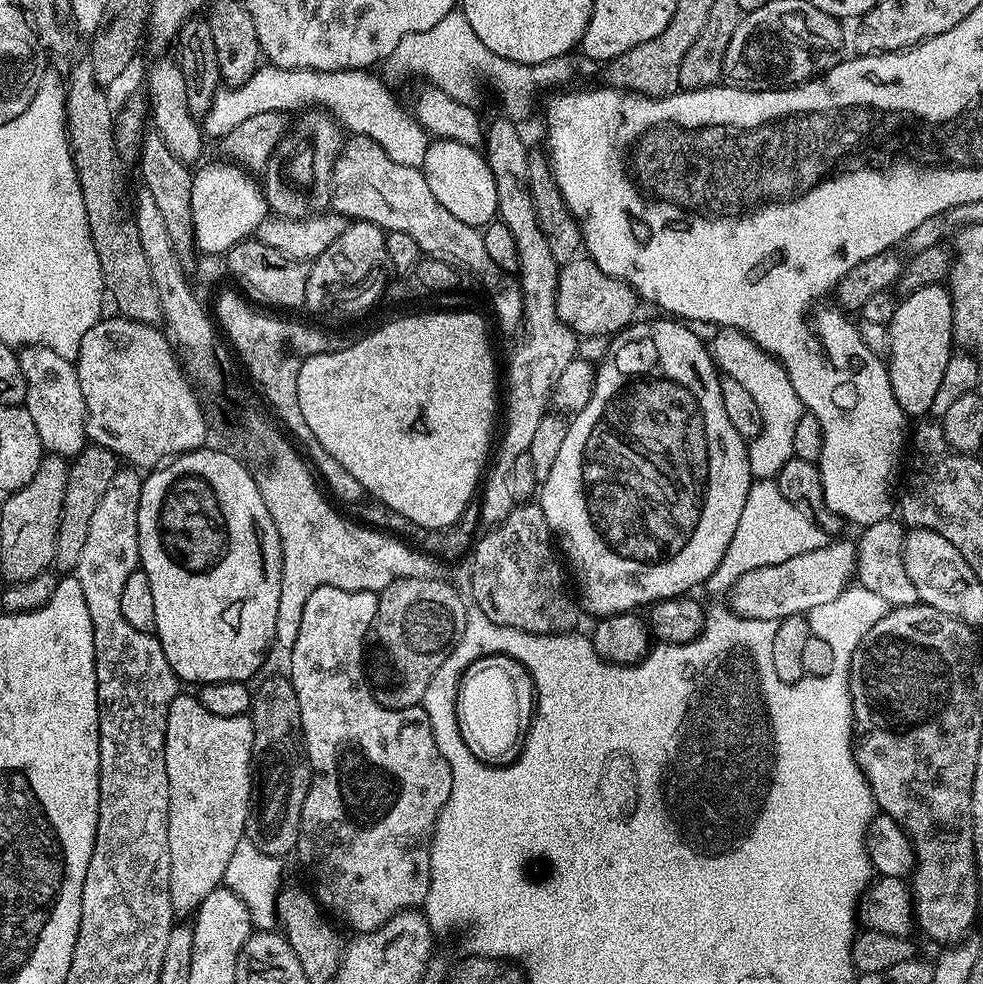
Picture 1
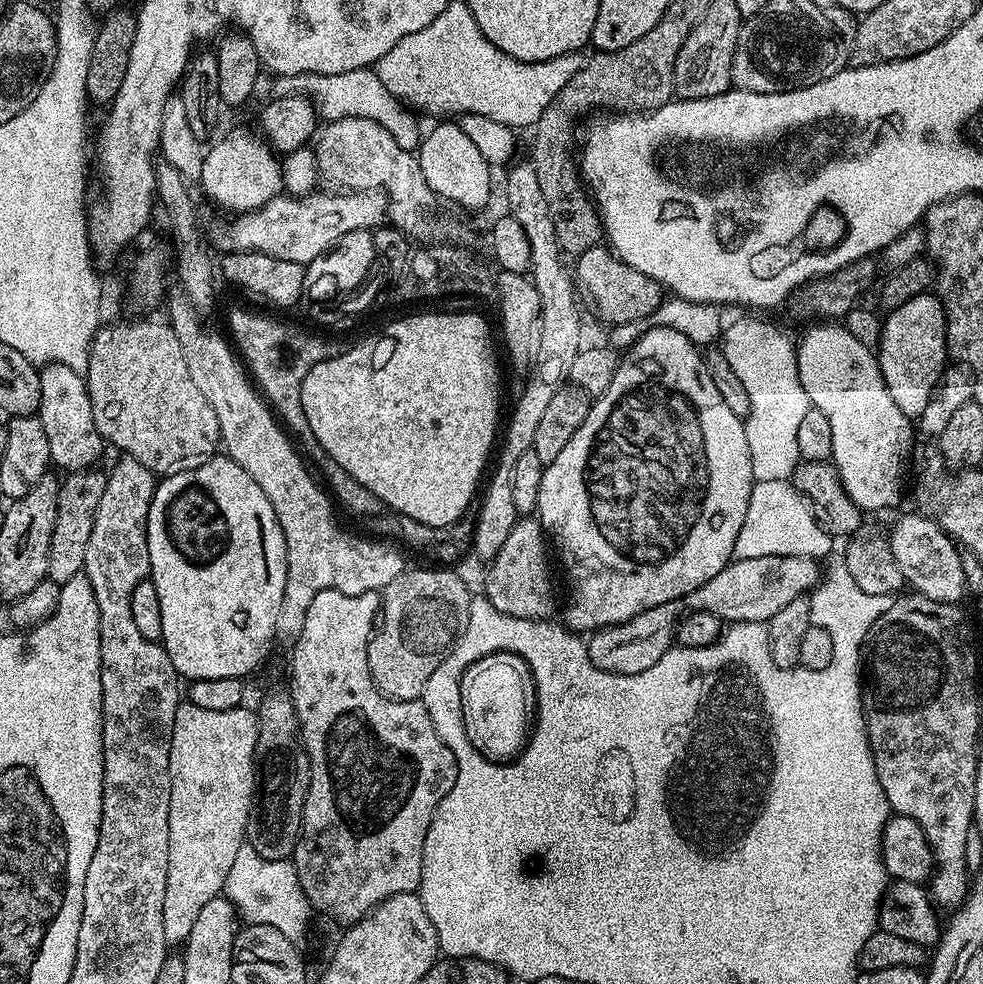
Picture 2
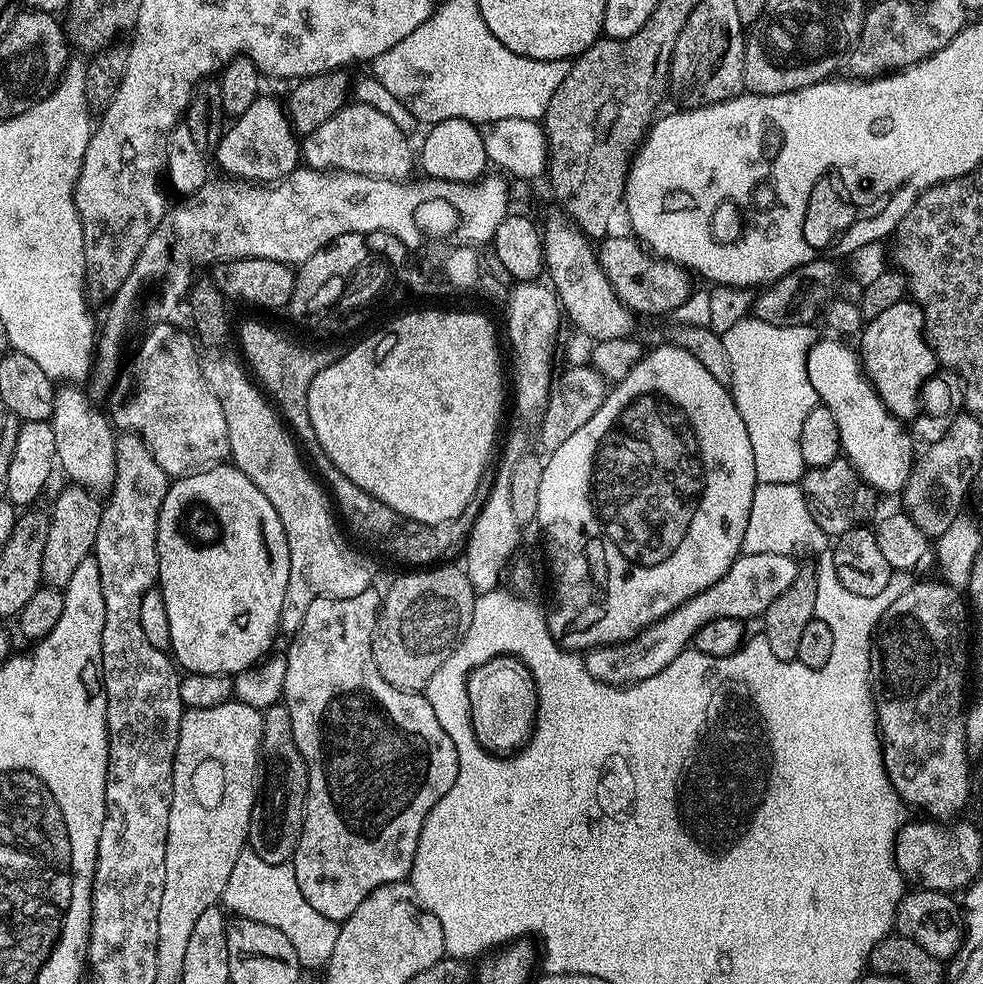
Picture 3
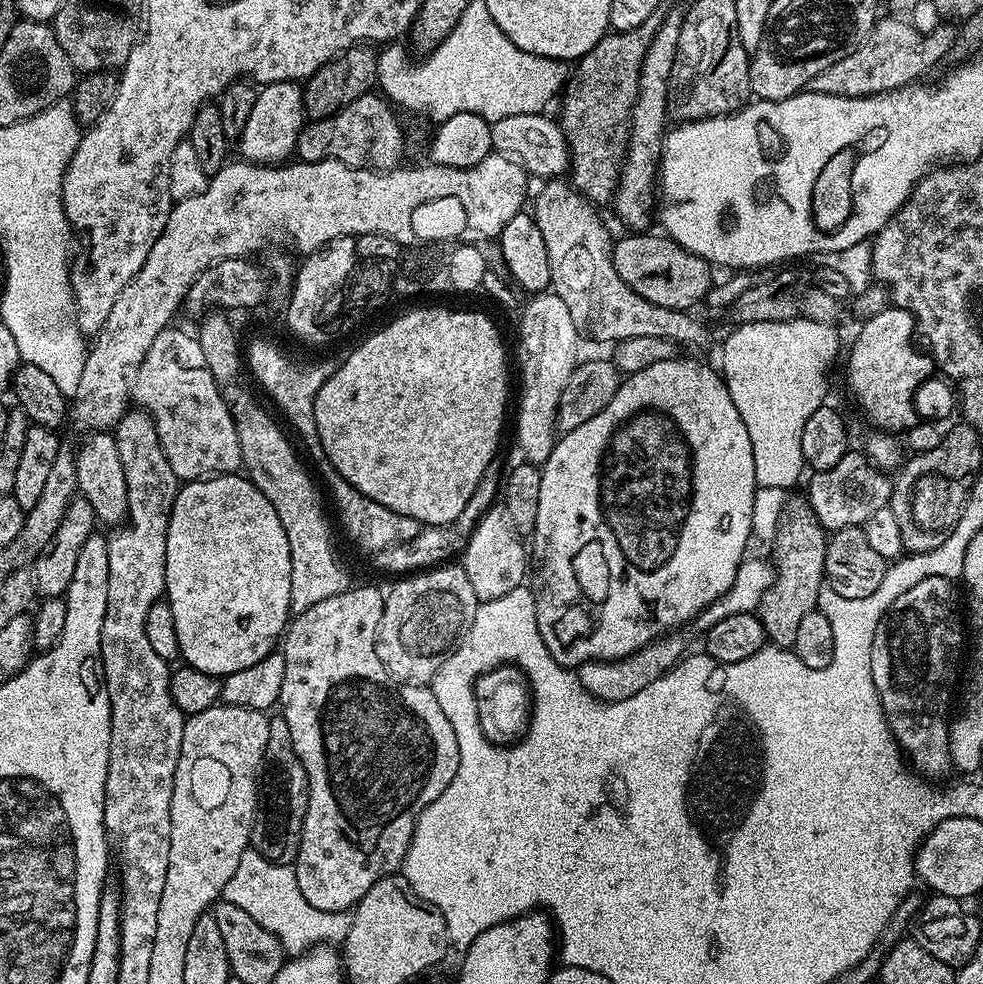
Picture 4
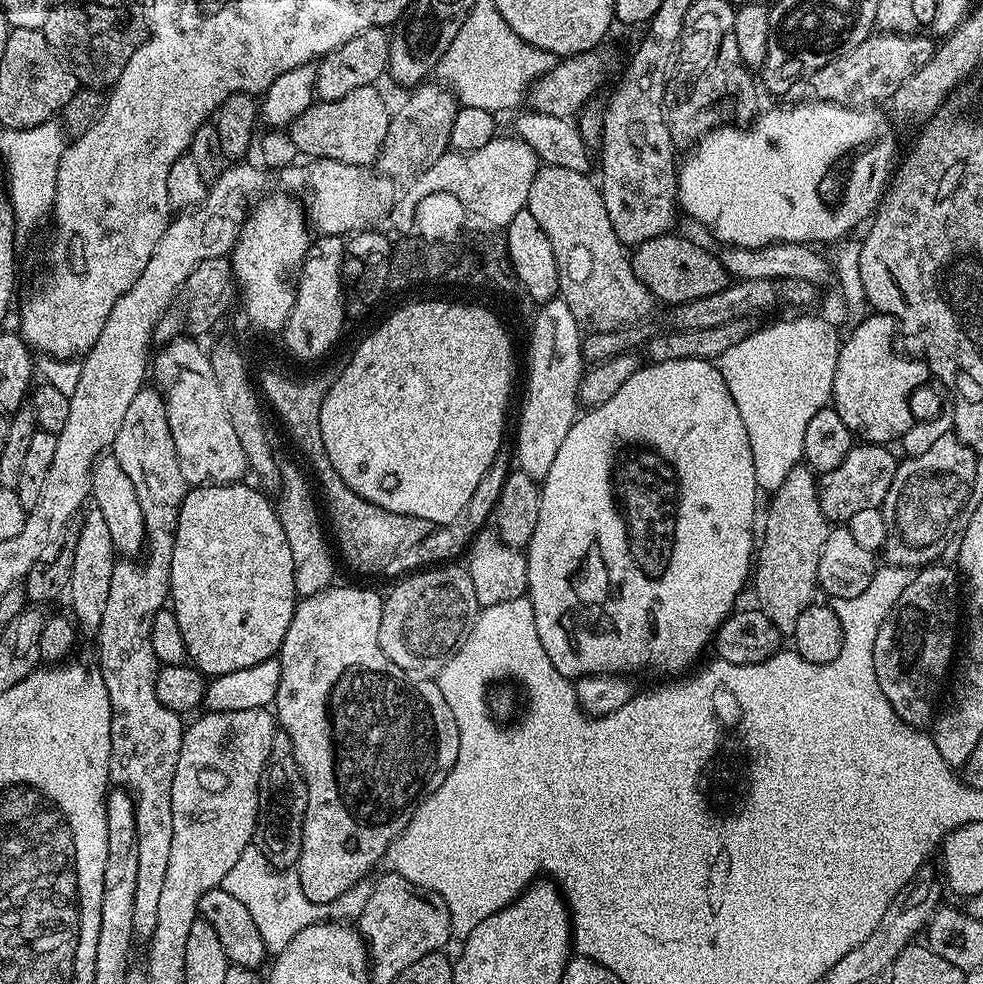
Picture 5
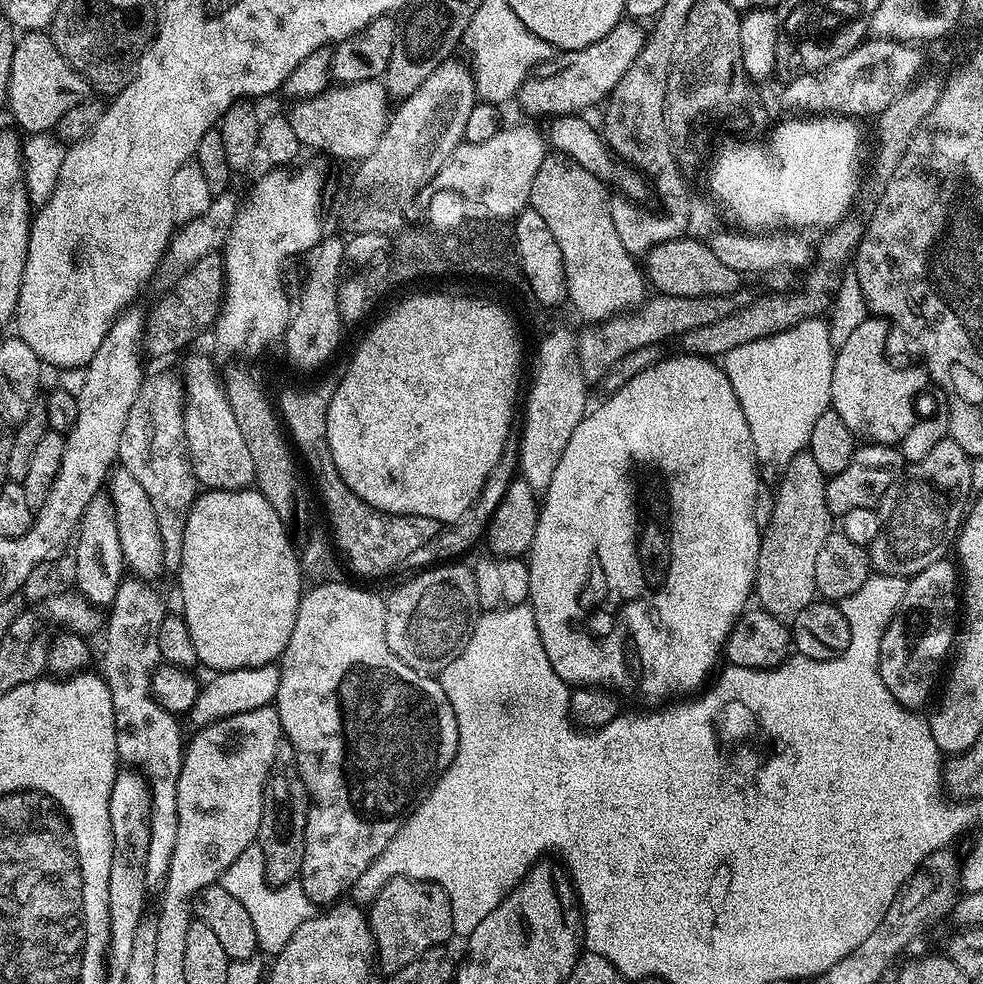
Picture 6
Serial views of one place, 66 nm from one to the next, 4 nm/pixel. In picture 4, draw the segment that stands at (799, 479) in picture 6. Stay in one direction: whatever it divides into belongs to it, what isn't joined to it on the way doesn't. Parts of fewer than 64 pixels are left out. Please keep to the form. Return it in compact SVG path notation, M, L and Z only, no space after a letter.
M789 499L776 524L776 538L771 541L771 563L774 565L776 581L762 594L762 602L758 615L764 635L775 647L791 649L794 637L798 634L798 626L806 614L816 608L818 594L825 587L824 559L828 542L826 530L818 522L814 510L808 505L807 499Z

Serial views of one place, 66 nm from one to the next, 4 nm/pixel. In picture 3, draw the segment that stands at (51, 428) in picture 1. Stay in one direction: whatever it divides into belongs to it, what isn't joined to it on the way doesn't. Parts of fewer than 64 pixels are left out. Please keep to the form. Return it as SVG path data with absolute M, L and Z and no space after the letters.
M60 386L52 398L52 419L56 464L71 483L87 488L93 494L107 493L116 477L116 438L105 413L94 408L76 386Z

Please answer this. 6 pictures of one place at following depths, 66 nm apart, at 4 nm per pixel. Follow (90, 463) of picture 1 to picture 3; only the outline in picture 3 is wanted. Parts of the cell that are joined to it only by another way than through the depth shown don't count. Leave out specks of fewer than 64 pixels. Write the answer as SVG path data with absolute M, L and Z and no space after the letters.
M69 483L56 496L52 512L48 516L48 533L42 550L42 570L40 579L49 588L63 590L78 570L83 560L93 555L98 538L98 522L102 518L102 504L93 493L79 484Z

